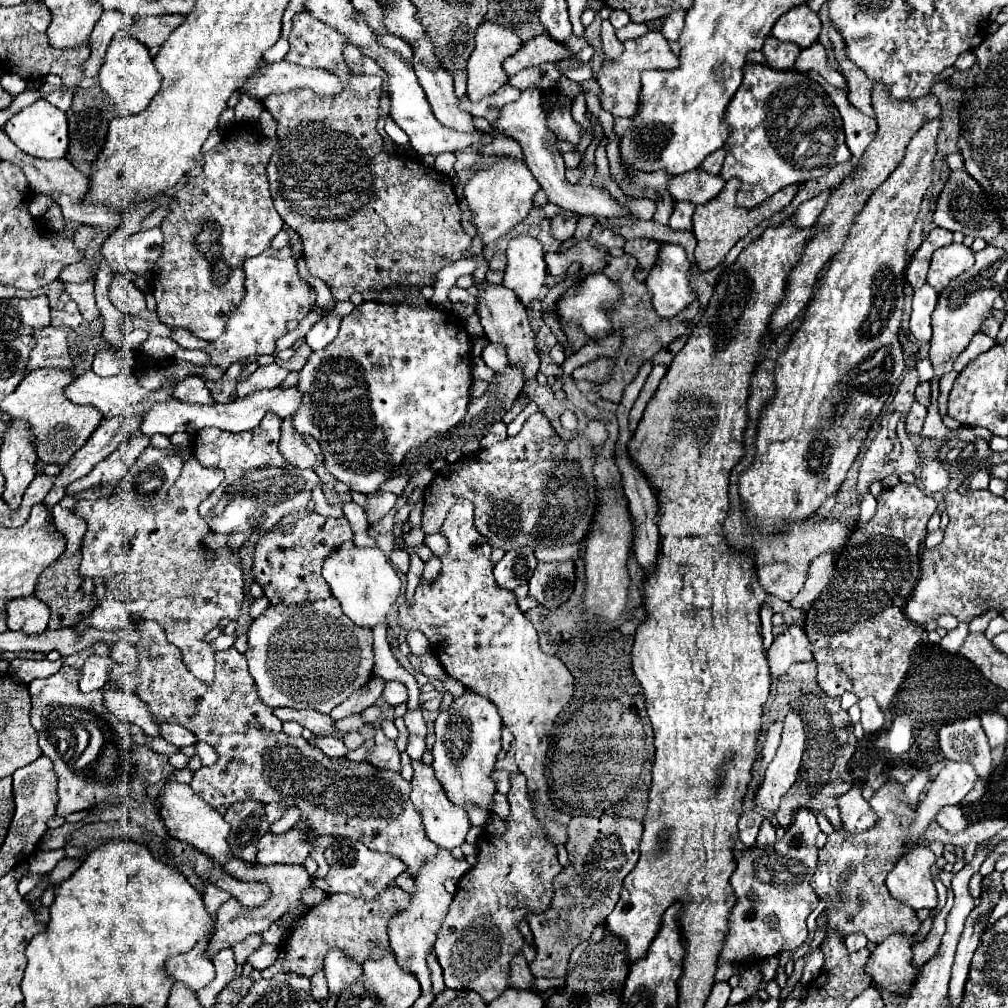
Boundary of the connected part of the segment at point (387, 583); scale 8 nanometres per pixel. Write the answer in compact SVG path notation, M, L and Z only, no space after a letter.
M344 544L324 560L322 576L332 594L340 600L344 614L362 628L374 628L378 622L384 622L400 592L400 578L380 548L358 548Z

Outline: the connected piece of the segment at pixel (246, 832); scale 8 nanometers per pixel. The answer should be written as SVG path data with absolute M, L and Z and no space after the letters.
M238 802L228 808L224 820L232 826L228 834L230 856L242 858L248 864L256 864L256 844L262 834L268 832L268 820L264 816L264 804Z

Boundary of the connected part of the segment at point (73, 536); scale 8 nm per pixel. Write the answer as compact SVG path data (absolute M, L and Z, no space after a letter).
M58 504L52 508L52 520L54 520L54 526L58 526L58 530L64 534L64 538L68 542L66 554L62 554L68 558L68 554L74 554L80 548L82 536L86 532L86 522L82 522L82 518L74 516L70 510L66 510Z

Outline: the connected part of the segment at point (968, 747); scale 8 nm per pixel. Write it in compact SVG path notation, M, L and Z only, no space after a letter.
M968 718L954 724L946 724L938 732L940 750L948 760L968 762L974 766L980 778L988 778L992 770L988 738L980 726L980 718Z

